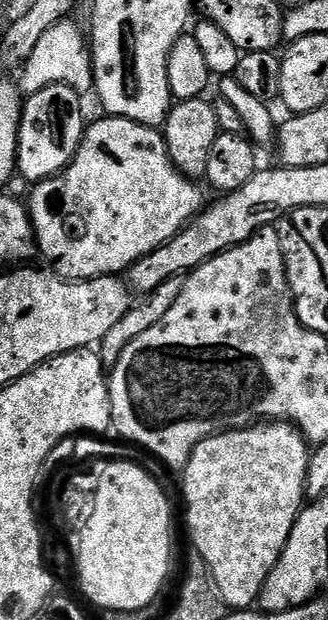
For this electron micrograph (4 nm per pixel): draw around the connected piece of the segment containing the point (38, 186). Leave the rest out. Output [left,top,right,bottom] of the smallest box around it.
[28,116,204,280]

